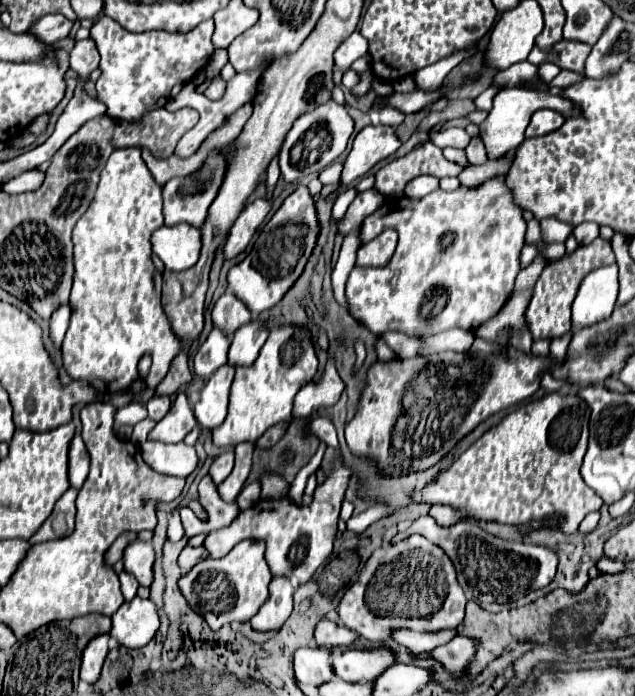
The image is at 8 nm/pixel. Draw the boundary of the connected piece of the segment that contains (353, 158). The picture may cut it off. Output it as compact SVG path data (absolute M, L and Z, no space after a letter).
M368 125L364 127L352 145L344 161L342 183L350 185L352 181L366 175L378 161L394 155L400 149L400 139L396 137L394 127L388 125Z

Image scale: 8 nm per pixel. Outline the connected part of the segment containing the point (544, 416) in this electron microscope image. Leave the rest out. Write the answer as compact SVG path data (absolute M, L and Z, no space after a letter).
M550 393L542 399L530 401L528 405L522 405L516 411L508 413L498 425L494 425L478 441L474 441L444 473L438 473L428 485L424 485L424 489L414 491L408 497L416 503L442 503L460 509L464 507L476 517L506 525L520 525L532 519L544 519L554 513L564 513L566 523L562 529L566 533L574 533L580 521L588 513L598 511L604 503L590 487L586 487L580 477L582 457L588 447L588 421L590 409L578 395Z

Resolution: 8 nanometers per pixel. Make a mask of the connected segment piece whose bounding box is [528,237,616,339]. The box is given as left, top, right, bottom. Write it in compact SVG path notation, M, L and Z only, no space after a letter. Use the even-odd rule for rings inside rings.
M598 237L594 243L578 247L572 255L564 255L560 261L546 265L534 287L534 297L528 307L528 325L532 329L534 339L560 337L566 331L570 331L570 307L576 297L576 287L590 271L607 266L614 261L616 259L614 259L614 251L612 251L610 243L604 241L602 237Z

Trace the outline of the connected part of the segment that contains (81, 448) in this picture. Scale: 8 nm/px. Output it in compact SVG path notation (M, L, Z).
M76 435L70 445L70 485L74 489L80 489L82 483L86 481L88 465L90 465L90 457L88 457L86 445L84 445L82 437Z

